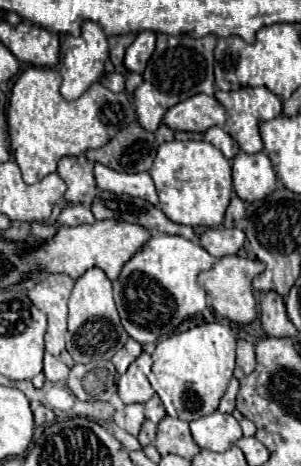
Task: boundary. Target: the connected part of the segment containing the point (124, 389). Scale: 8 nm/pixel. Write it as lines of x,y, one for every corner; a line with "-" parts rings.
143,352
133,362
133,366
119,378
117,390
119,390
119,398
125,404
135,404
135,402
145,404
155,394
147,378
147,375
151,374
152,365
152,357

